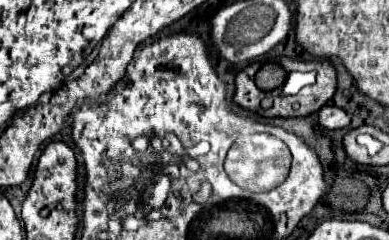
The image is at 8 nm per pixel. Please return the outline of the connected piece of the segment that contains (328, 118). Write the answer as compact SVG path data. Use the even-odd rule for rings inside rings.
M325 105L317 113L317 117L319 117L319 125L325 127L325 129L343 129L343 127L347 127L351 123L349 115L343 109L331 107L331 105Z

